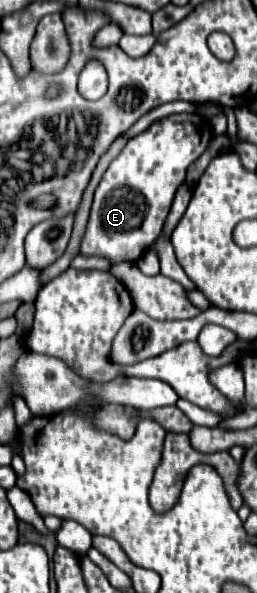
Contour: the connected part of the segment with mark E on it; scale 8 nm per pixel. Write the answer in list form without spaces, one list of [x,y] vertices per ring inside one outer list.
[[[178,113],[178,115],[164,117],[156,123],[152,123],[140,135],[132,137],[126,143],[126,147],[120,151],[120,155],[110,163],[110,167],[102,175],[102,181],[96,187],[86,235],[84,235],[82,245],[80,245],[80,253],[84,253],[84,255],[104,255],[104,257],[110,257],[112,263],[116,263],[116,261],[130,261],[130,263],[138,261],[138,257],[142,253],[146,253],[148,247],[152,245],[152,241],[156,241],[156,237],[160,235],[162,225],[164,225],[168,211],[172,207],[176,189],[186,179],[188,165],[194,163],[206,151],[210,139],[212,139],[212,133],[210,133],[208,119],[198,115],[198,113]]]

